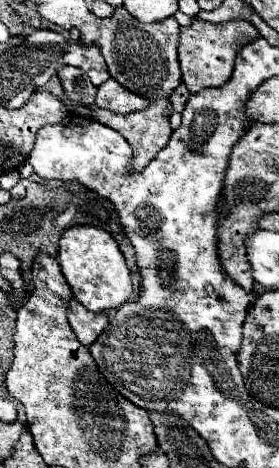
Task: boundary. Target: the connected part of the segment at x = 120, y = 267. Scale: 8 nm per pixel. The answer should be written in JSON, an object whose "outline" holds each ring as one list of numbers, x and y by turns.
{"outline":[[92,225,70,227,60,237,58,263,62,267,64,279,74,293,74,299,80,301,88,311,108,311,120,307,132,295,130,269,124,261,122,251,118,249,116,239,104,229]]}

